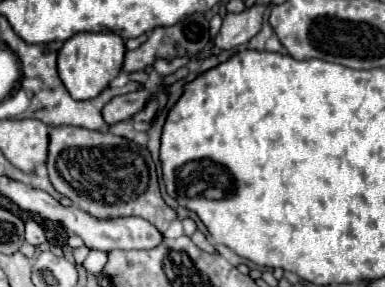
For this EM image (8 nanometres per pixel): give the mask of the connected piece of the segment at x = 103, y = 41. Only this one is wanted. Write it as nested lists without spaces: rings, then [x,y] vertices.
[[[81,32],[69,38],[59,50],[57,70],[65,88],[75,100],[91,100],[119,74],[125,56],[125,42],[111,32]]]

